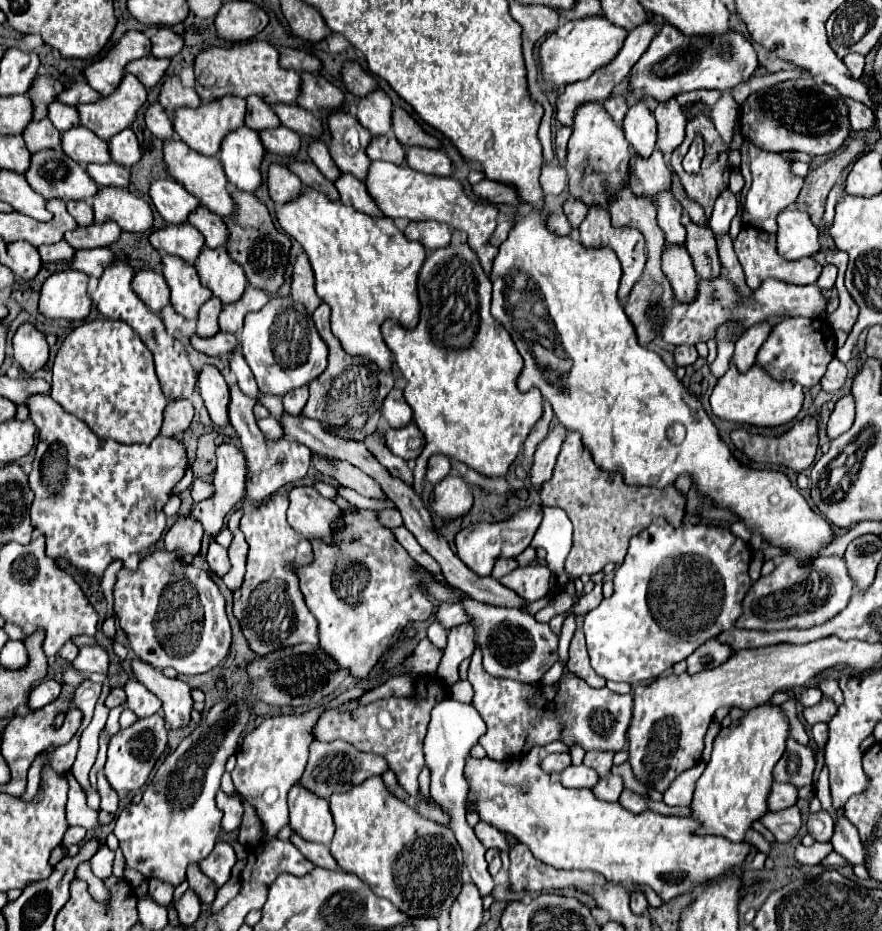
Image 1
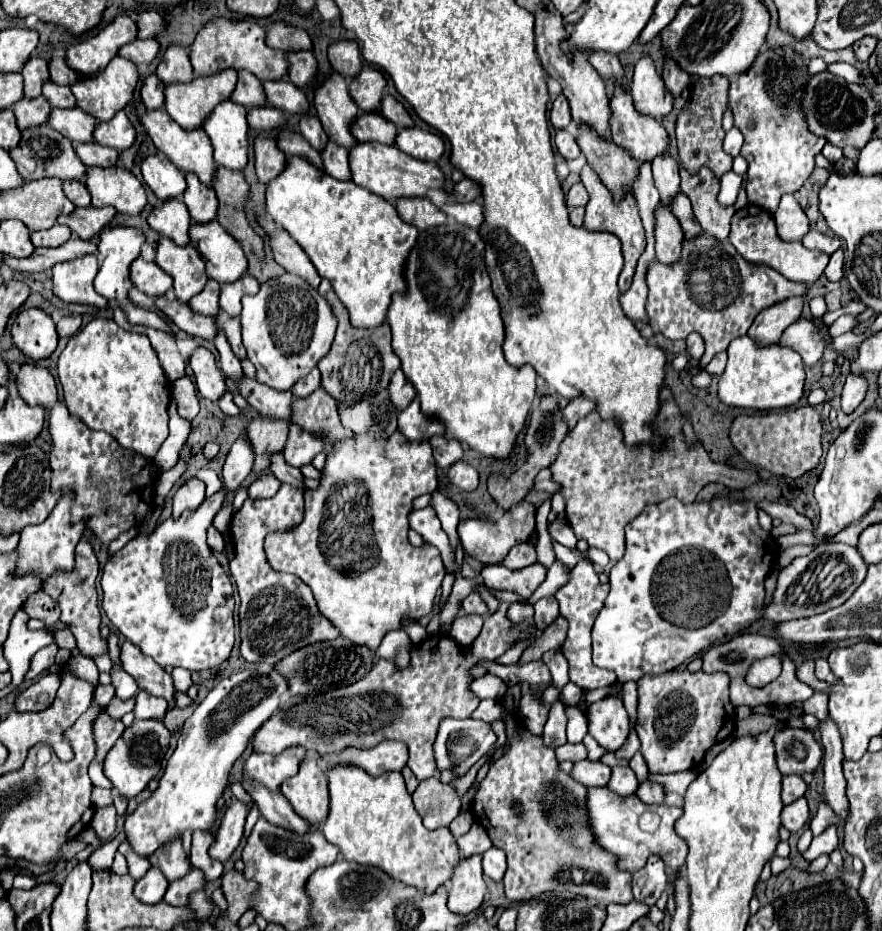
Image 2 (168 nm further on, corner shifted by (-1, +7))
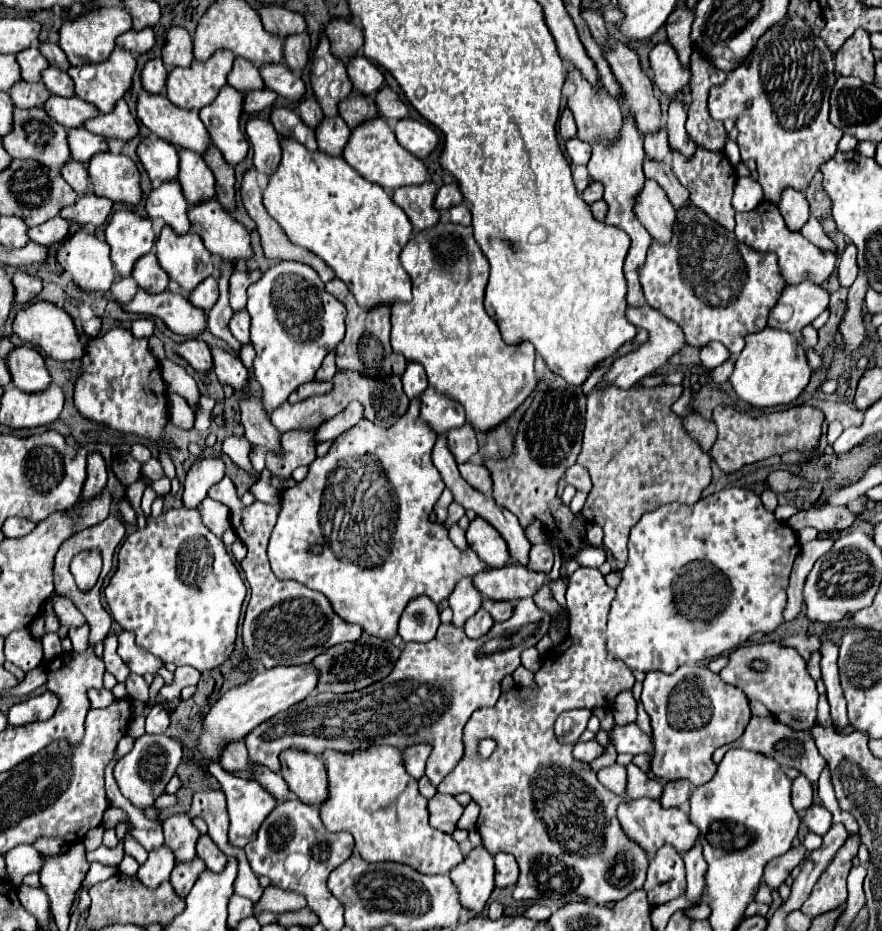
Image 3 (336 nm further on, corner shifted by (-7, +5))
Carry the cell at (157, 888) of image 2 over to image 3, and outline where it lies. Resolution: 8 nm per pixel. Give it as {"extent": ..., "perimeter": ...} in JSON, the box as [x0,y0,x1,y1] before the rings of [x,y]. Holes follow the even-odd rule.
{"extent":[137,847,175,889],"perimeter":[[[159,847],[159,849],[151,851],[145,865],[139,867],[137,879],[149,889],[157,889],[161,883],[169,881],[173,867],[175,867],[173,853],[167,851],[167,847]]]}

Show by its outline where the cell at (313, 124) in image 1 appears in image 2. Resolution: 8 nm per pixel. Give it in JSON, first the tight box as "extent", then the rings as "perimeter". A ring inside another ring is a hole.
{"extent":[263,79,309,113],"perimeter":[[[283,79],[283,81],[267,81],[263,83],[265,87],[265,95],[267,95],[267,103],[285,111],[285,113],[307,113],[309,111],[309,103],[307,103],[307,97],[305,93],[291,85],[289,79]]]}

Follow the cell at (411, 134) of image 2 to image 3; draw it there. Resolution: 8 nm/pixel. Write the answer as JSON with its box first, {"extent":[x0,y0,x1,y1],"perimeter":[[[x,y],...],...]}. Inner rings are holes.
{"extent":[395,119,439,159],"perimeter":[[[415,119],[397,121],[395,135],[397,135],[397,141],[419,159],[429,157],[439,145],[437,133],[429,125],[419,123]]]}

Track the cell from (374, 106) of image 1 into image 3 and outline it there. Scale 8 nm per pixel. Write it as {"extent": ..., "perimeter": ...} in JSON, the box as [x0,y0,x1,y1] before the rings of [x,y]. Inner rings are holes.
{"extent":[347,55,385,95],"perimeter":[[[355,55],[353,59],[349,59],[347,73],[355,93],[359,95],[375,95],[385,85],[381,69],[375,63],[367,61],[363,55]]]}

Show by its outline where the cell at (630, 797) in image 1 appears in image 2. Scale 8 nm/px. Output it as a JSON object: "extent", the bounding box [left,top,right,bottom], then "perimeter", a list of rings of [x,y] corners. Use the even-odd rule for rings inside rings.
{"extent":[637,781,665,803],"perimeter":[[[643,781],[637,789],[637,797],[643,801],[643,803],[663,803],[665,799],[665,791],[663,791],[663,785],[659,783],[651,783],[651,781]]]}

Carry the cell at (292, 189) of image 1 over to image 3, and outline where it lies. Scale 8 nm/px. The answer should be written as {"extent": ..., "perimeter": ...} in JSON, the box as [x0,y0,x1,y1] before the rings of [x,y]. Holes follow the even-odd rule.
{"extent":[245,119,281,175],"perimeter":[[[251,119],[245,127],[247,137],[253,147],[253,163],[259,173],[271,175],[275,167],[279,167],[281,161],[281,139],[277,131],[273,131],[273,125],[263,119]]]}

